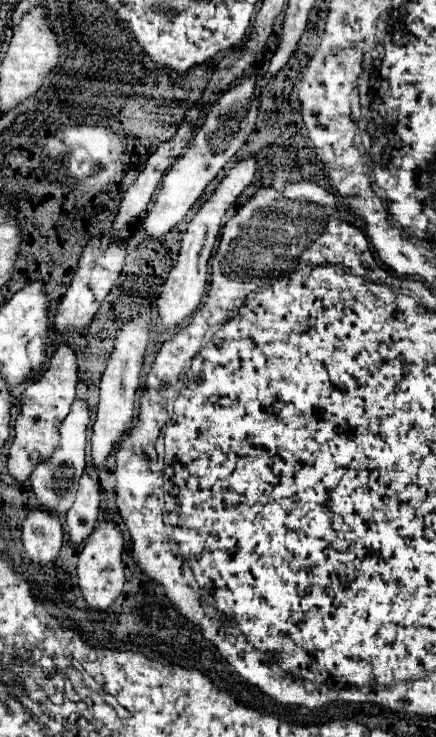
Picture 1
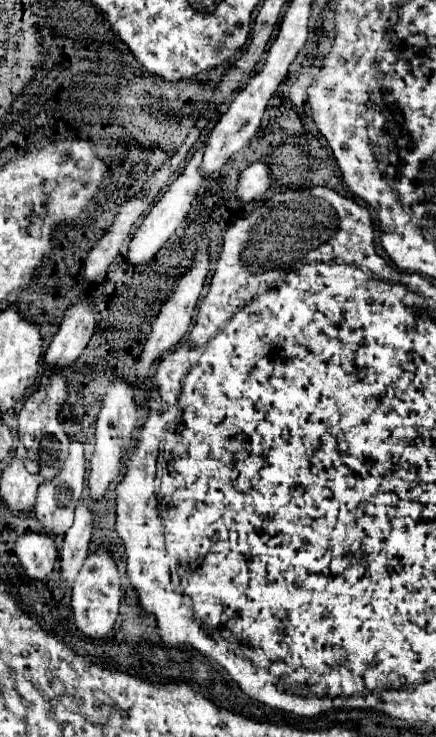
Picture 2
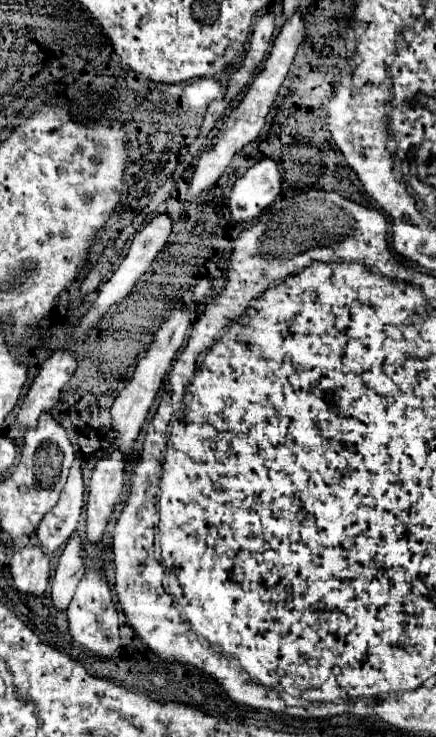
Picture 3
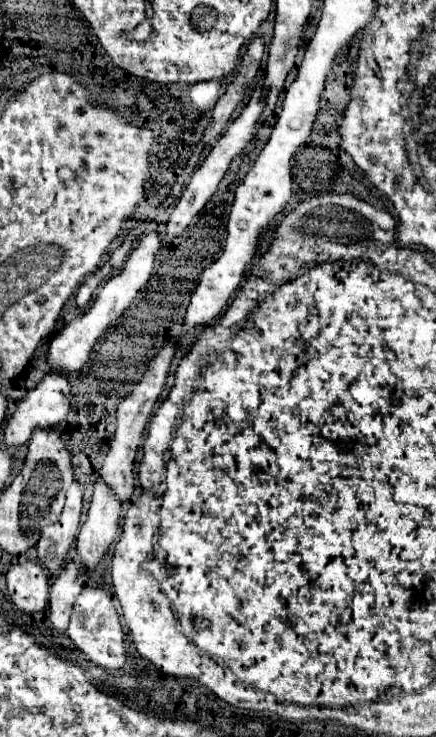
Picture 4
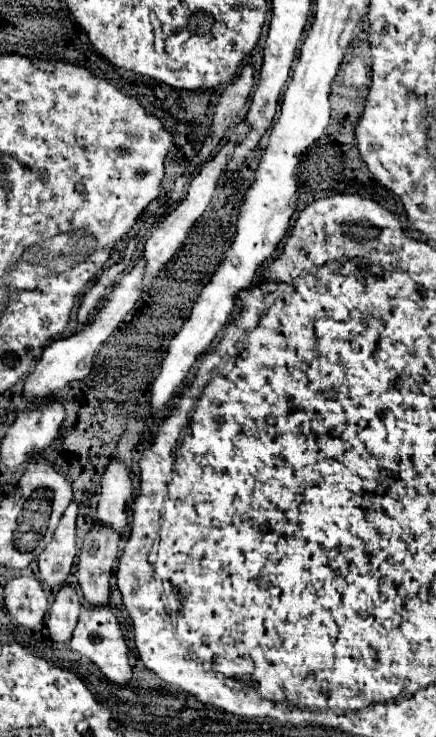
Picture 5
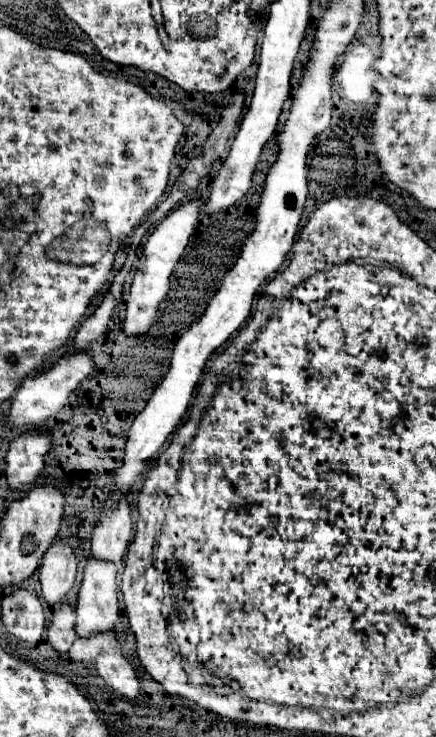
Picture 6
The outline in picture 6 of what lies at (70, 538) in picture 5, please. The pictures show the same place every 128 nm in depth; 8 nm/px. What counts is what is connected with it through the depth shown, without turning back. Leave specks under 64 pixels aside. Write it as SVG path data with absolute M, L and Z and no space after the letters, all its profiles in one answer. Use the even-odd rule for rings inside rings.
M54 542L44 554L38 572L42 598L48 606L62 604L76 580L76 556L72 548L64 542Z

